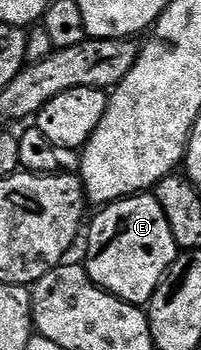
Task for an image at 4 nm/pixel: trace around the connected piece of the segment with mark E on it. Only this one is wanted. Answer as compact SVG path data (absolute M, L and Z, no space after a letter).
M149 192L126 197L122 201L99 208L98 213L88 225L90 242L86 245L86 274L92 278L100 289L107 289L113 297L127 301L129 305L145 306L152 299L156 287L165 279L166 273L174 265L180 252L176 239L172 235L172 227L168 227L168 218L164 215L160 203Z

